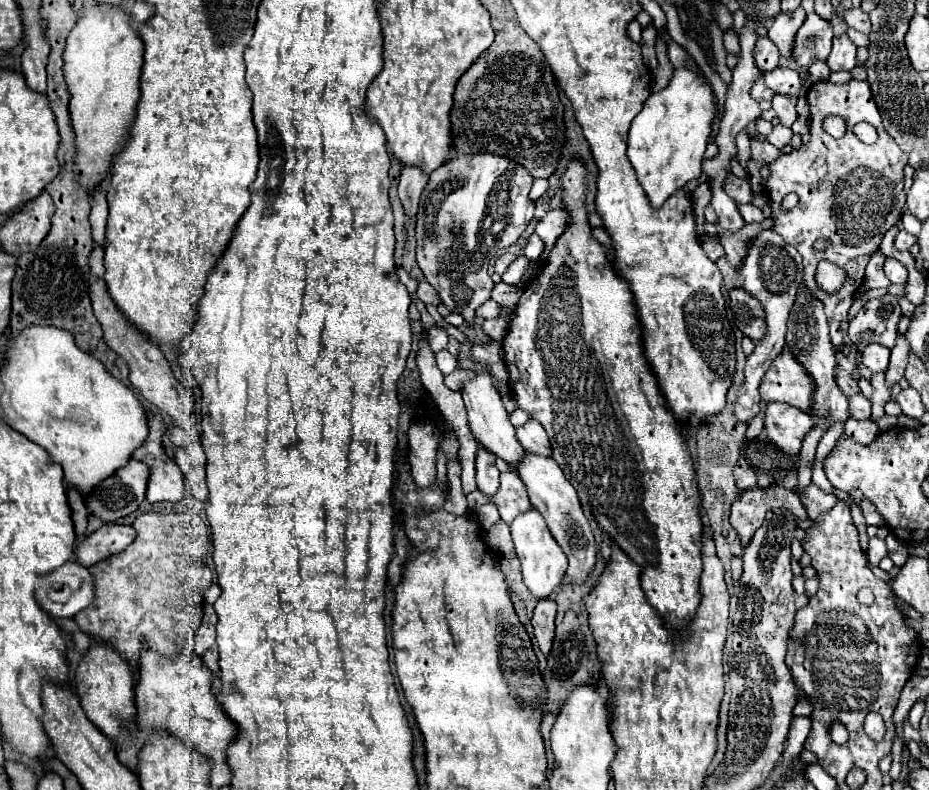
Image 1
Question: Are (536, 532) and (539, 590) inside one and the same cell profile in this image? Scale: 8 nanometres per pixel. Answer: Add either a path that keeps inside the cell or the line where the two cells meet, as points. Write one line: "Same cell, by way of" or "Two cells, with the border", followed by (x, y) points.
Same cell, by way of (540, 561)

